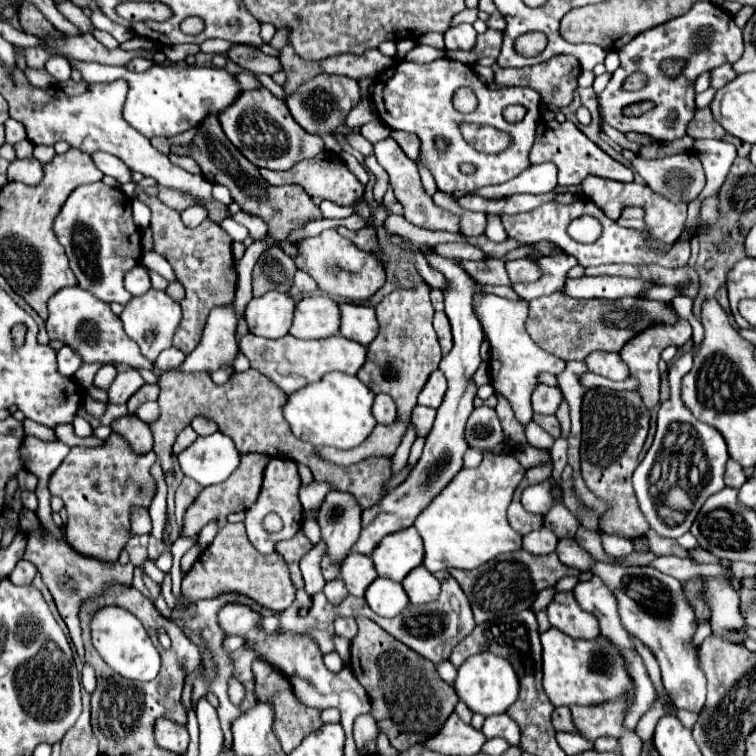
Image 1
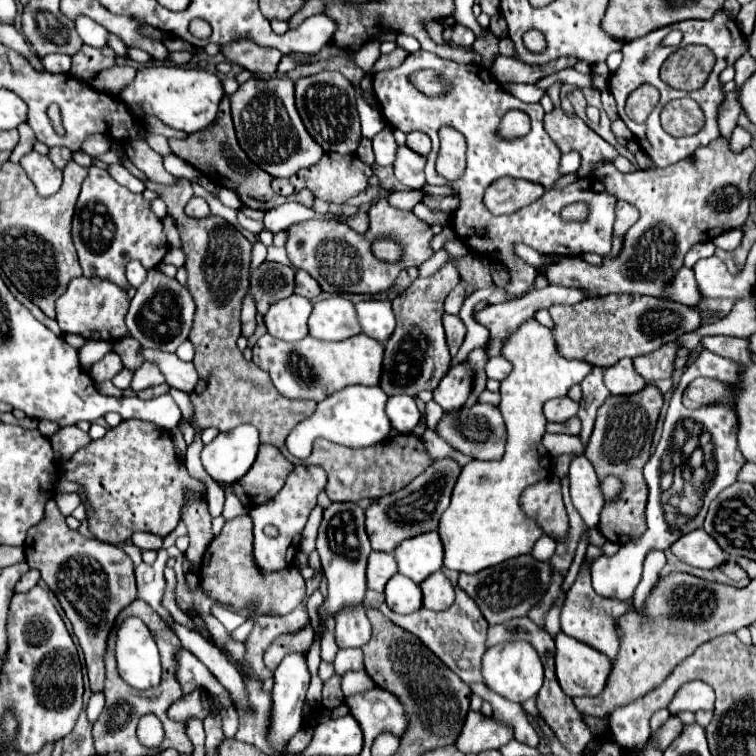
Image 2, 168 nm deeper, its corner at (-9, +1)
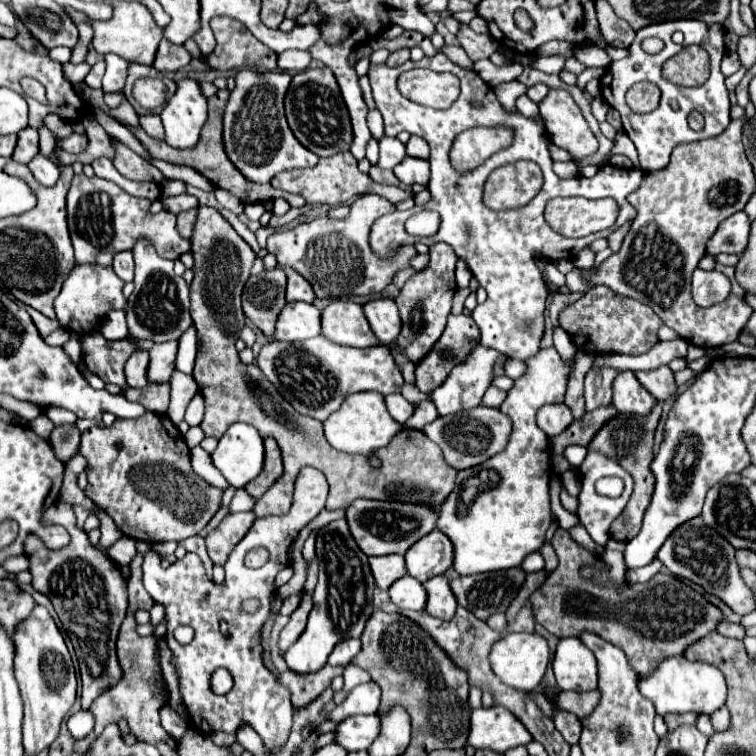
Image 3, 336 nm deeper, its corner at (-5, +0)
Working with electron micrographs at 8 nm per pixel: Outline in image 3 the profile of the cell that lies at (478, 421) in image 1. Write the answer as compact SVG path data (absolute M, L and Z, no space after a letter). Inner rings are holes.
M479 405L469 411L459 411L447 417L437 417L431 425L423 427L423 433L441 447L445 461L457 471L461 471L467 467L475 467L491 459L493 455L501 453L507 447L507 441L511 435L511 421L499 409Z

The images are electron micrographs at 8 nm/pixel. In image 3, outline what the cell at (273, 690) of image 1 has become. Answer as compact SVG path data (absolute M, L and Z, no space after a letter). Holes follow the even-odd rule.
M305 591L305 593L303 593L303 599L301 599L301 605L295 609L295 613L293 613L291 619L289 619L289 623L287 623L287 625L283 627L283 631L279 633L277 645L279 645L279 651L281 651L281 653L285 653L285 651L287 651L287 649L301 637L311 607L313 607L311 593Z

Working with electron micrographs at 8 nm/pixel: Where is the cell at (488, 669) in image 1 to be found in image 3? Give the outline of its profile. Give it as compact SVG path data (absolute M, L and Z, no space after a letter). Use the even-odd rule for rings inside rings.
M507 633L491 647L489 661L491 661L493 673L505 685L519 689L523 693L531 693L543 679L545 667L549 663L549 647L547 647L547 641L537 633Z

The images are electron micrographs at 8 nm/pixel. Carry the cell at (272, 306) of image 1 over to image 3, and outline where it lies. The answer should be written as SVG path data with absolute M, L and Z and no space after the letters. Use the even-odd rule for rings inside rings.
M287 303L275 323L275 339L279 341L305 341L319 335L321 311L309 303Z

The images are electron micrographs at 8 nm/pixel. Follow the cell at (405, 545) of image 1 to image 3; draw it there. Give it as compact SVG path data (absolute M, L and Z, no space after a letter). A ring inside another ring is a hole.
M433 529L429 535L419 539L407 553L407 573L417 581L427 581L435 575L445 573L453 563L453 543L447 535Z

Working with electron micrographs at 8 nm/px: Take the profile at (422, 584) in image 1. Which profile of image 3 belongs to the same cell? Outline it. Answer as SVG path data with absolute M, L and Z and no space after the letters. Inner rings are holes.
M439 575L439 577L433 577L431 581L425 581L423 587L427 591L425 611L433 617L439 617L439 619L451 619L455 615L457 601L451 593L451 587L449 587L449 581L445 579L445 575Z

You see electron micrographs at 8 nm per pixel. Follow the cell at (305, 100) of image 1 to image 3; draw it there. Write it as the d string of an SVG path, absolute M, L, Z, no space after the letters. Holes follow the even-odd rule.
M307 69L293 77L285 97L287 121L295 137L319 157L329 157L351 147L351 119L331 69Z

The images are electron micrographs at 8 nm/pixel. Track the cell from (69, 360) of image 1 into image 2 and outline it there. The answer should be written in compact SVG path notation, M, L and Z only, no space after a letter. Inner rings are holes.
M87 340L87 344L79 350L81 364L93 364L95 360L101 360L109 350L113 350L113 342L107 340Z

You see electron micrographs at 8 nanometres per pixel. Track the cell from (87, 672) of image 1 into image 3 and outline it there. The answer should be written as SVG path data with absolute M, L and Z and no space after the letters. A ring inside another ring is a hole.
M81 709L81 711L77 711L75 715L69 717L67 729L69 729L69 733L71 733L75 739L83 739L87 733L91 733L93 723L95 723L93 713L91 713L89 709Z

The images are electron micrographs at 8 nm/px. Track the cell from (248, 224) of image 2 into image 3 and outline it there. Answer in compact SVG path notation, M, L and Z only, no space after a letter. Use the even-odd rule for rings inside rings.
M363 195L351 205L351 213L337 221L319 217L301 223L287 231L277 231L267 239L267 251L275 253L277 263L299 271L313 287L317 297L349 297L349 295L371 295L383 291L399 269L411 267L411 259L417 255L415 247L401 247L399 257L379 259L369 249L369 229L381 215L393 213L395 205L379 195Z

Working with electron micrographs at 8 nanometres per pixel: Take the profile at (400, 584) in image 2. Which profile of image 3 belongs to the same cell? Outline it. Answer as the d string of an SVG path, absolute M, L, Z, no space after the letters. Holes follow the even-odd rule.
M405 575L389 587L389 597L399 609L423 609L427 593L419 581Z

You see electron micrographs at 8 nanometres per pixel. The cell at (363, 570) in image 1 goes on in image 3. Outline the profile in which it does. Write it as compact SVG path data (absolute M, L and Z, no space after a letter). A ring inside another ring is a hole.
M383 555L369 559L375 583L379 589L387 591L389 585L405 575L405 559L403 555Z

